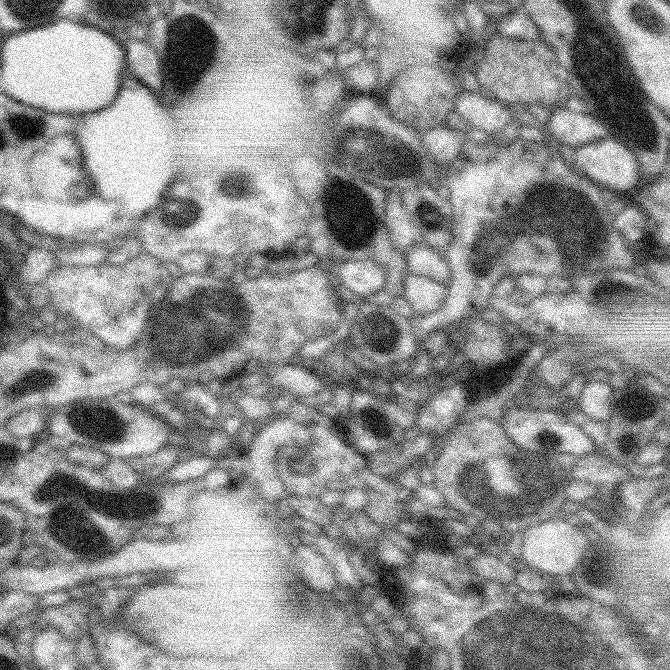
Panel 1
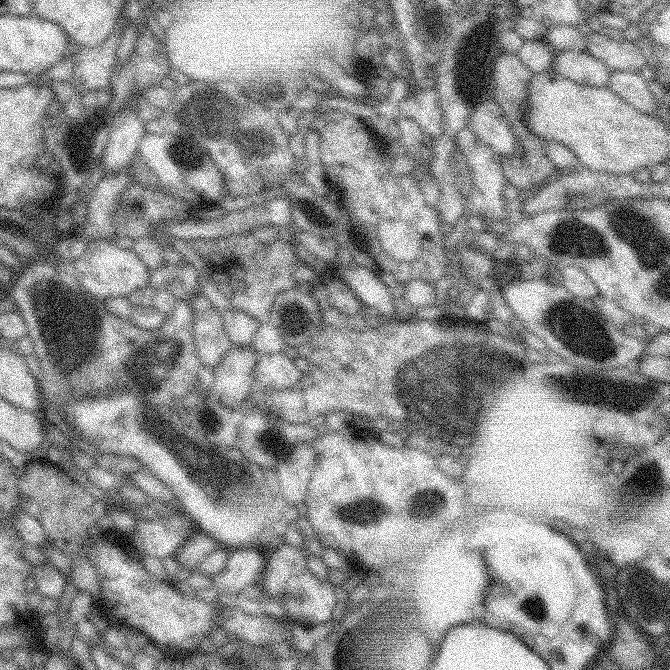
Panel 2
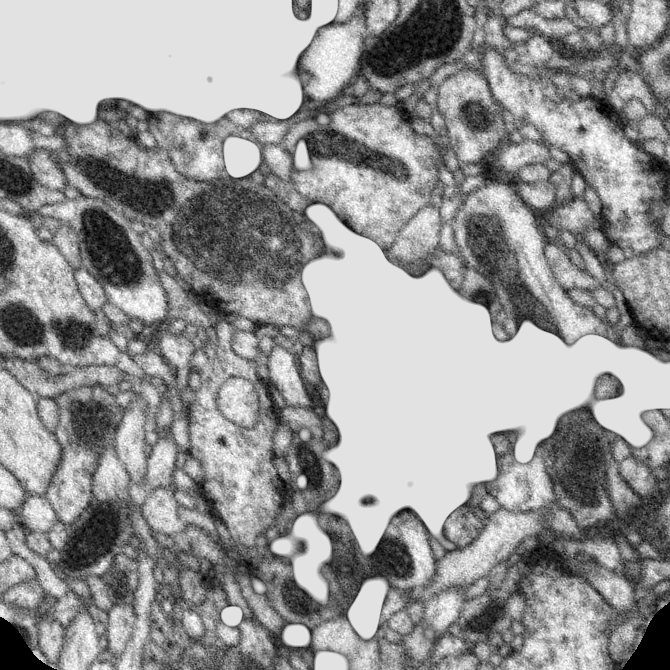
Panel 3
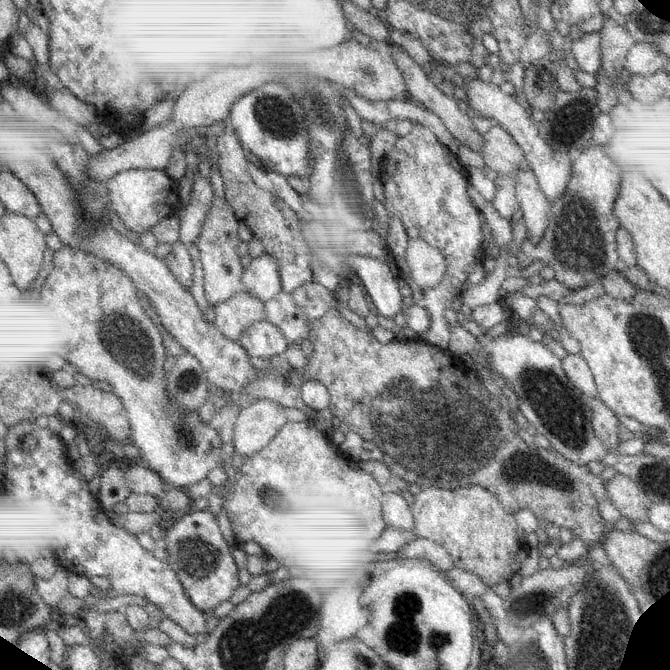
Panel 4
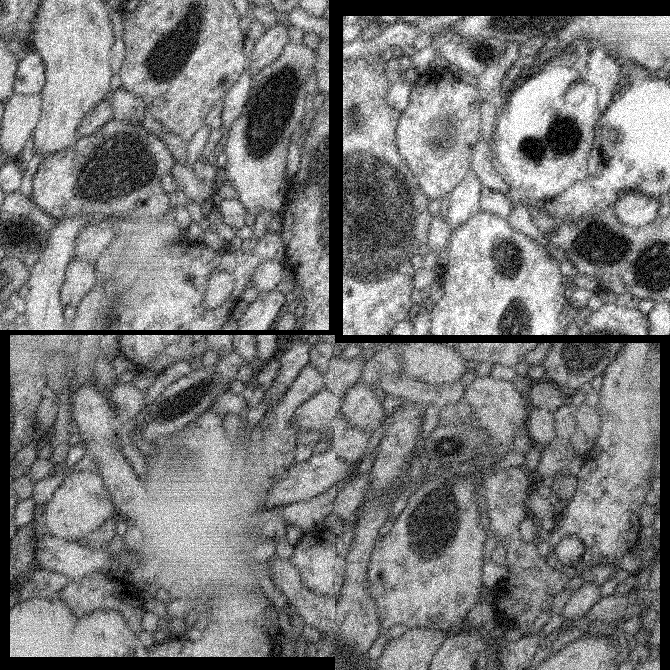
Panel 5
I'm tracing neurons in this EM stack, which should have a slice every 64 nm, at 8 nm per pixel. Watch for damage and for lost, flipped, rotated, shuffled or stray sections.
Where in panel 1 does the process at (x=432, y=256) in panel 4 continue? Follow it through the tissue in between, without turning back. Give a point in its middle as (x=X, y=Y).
(x=286, y=429)

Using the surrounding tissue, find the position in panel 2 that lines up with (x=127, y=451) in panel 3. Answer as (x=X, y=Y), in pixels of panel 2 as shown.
(x=479, y=148)

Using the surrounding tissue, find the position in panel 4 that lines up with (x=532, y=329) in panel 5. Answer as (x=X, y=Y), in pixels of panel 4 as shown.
(x=254, y=509)

